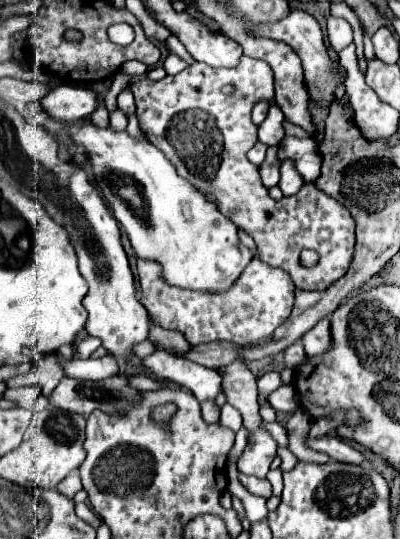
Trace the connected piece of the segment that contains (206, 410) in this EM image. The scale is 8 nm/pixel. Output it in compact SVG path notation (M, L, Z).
M206 400L204 404L201 404L201 413L204 421L208 424L219 421L220 408L214 404L214 400Z

